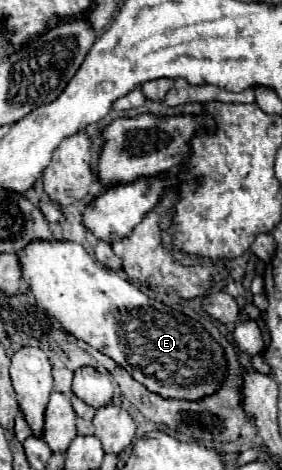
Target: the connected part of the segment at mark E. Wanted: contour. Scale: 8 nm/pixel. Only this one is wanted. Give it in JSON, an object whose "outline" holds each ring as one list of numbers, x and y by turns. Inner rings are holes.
{"outline":[[31,242,19,254,23,278,27,280,39,306,61,322,61,326,73,334,77,340,87,342,97,348,121,368,125,368,137,382,141,382,149,392,167,396,171,400,203,400,223,388,227,358,223,346,193,318,171,310,159,300,143,294,131,280,123,280,115,270,99,266,87,250,77,242]]}

